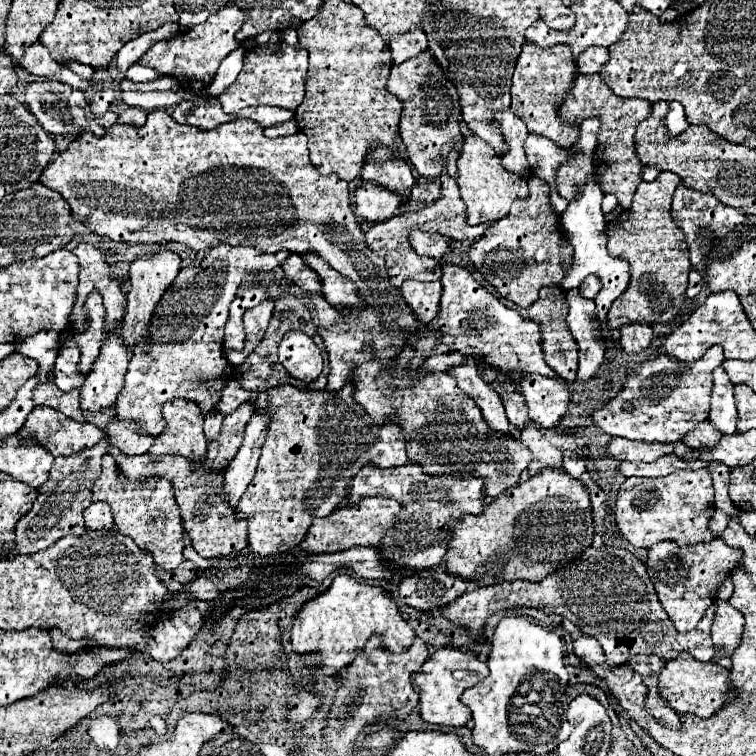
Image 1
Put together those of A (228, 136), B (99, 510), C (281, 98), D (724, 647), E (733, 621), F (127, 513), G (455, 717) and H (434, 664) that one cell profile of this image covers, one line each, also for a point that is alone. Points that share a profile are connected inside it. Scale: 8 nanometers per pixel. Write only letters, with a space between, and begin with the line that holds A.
A
B
C
D E
F
G H

